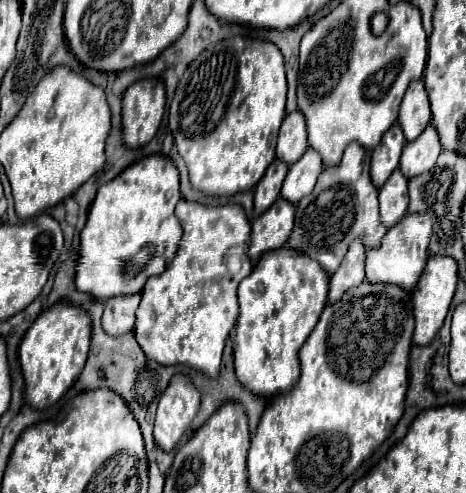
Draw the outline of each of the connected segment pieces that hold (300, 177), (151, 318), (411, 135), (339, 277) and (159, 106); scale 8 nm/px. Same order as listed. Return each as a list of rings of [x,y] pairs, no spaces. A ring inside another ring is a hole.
[[[306,149],[306,153],[294,165],[290,165],[280,195],[296,205],[302,197],[312,193],[322,169],[324,165],[320,161],[320,155],[314,149]]]
[[[182,199],[176,205],[176,217],[180,219],[184,229],[178,253],[170,263],[166,263],[164,273],[150,277],[146,281],[142,289],[142,303],[136,313],[134,335],[148,359],[160,365],[184,363],[206,373],[208,377],[216,377],[220,369],[224,341],[238,319],[238,299],[236,299],[238,283],[252,271],[252,261],[248,257],[250,223],[240,205],[210,207],[202,203],[190,203],[186,199]]]
[[[412,81],[404,93],[402,105],[400,105],[400,117],[398,117],[404,137],[408,141],[416,139],[422,129],[430,123],[430,105],[424,91],[424,81]]]
[[[358,239],[352,241],[348,247],[348,253],[344,261],[340,263],[338,271],[330,277],[330,293],[328,293],[328,303],[338,301],[344,291],[348,291],[354,285],[360,285],[364,281],[364,245]]]
[[[140,79],[132,83],[122,99],[124,145],[140,147],[156,135],[166,105],[162,79]]]

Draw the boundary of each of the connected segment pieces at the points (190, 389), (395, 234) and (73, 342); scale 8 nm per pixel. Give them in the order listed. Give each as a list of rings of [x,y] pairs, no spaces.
[[[176,373],[158,401],[154,439],[164,451],[172,451],[200,407],[200,393],[194,383]]]
[[[404,215],[404,219],[390,227],[378,249],[366,251],[366,279],[372,283],[396,283],[404,289],[412,289],[424,271],[428,259],[428,241],[432,233],[432,221],[424,215]]]
[[[58,301],[48,311],[42,311],[40,317],[26,331],[18,349],[18,359],[26,381],[26,401],[34,409],[50,407],[76,381],[88,357],[90,333],[92,325],[86,309],[66,301]]]

